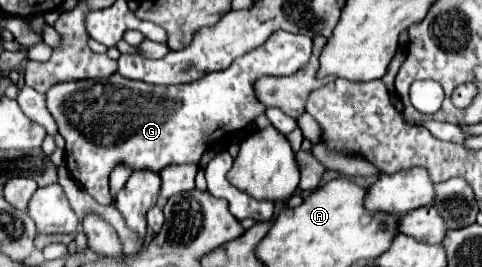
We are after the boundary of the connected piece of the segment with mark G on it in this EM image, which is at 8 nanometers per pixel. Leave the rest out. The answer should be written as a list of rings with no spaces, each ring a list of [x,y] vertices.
[[[275,31],[257,51],[249,51],[249,55],[235,59],[225,71],[207,75],[197,83],[149,87],[119,73],[105,79],[65,81],[45,93],[47,109],[67,141],[65,153],[73,161],[71,175],[99,205],[111,205],[109,173],[117,163],[129,163],[133,169],[151,169],[155,173],[173,163],[199,163],[213,139],[217,143],[229,135],[229,129],[231,135],[245,129],[265,111],[257,99],[255,81],[267,75],[285,77],[297,73],[309,61],[311,51],[311,37]]]

